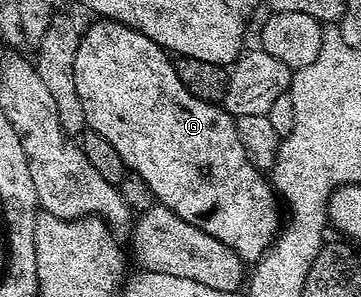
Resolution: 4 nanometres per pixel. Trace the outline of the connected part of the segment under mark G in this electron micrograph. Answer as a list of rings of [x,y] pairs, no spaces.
[[[99,18],[94,22],[96,24],[82,29],[77,46],[77,58],[73,62],[73,82],[77,82],[77,98],[81,98],[81,110],[85,110],[86,127],[90,131],[101,134],[101,138],[108,140],[117,150],[117,154],[121,154],[128,169],[134,175],[141,177],[145,186],[149,186],[149,190],[153,190],[156,201],[164,204],[169,210],[173,210],[173,214],[177,214],[177,218],[185,218],[185,222],[189,222],[189,226],[197,226],[197,230],[205,230],[205,234],[213,234],[213,238],[217,238],[217,242],[225,242],[225,246],[229,246],[229,250],[233,250],[244,262],[263,259],[263,255],[271,249],[276,236],[279,235],[281,204],[277,199],[275,189],[271,186],[270,179],[255,167],[255,163],[247,157],[245,146],[241,146],[241,138],[237,134],[235,125],[236,117],[229,115],[219,104],[210,104],[189,94],[189,90],[185,90],[181,78],[177,78],[174,59],[157,42],[145,38],[145,34],[116,20]]]

